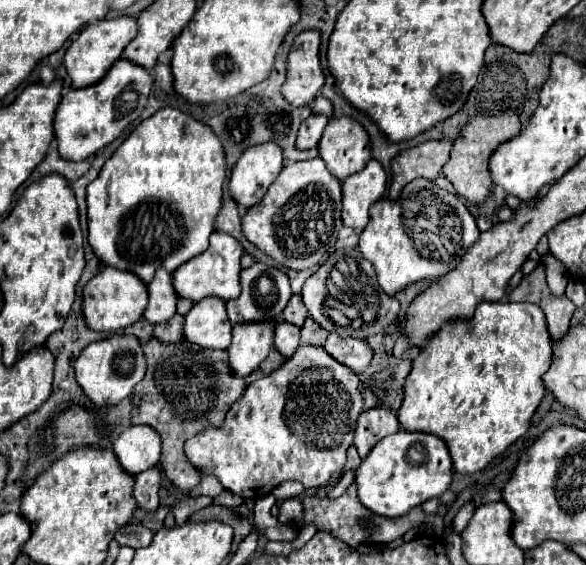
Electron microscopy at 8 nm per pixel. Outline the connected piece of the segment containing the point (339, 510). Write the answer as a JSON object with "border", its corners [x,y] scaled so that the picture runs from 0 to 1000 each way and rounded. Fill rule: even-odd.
{"border":[[[606,855],[575,883],[565,883],[565,880],[514,880],[514,890],[517,890],[517,926],[514,926],[517,933],[534,926],[541,936],[561,940],[565,947],[578,950],[582,958],[589,958],[599,968],[609,968],[616,961],[633,961],[633,965],[664,961],[677,950],[688,950],[691,940],[698,940],[701,933],[715,933],[718,922],[722,926],[742,926],[739,922],[742,915],[725,912],[715,897],[701,901],[695,912],[677,915],[677,919],[660,919],[660,915],[640,912],[637,904],[630,904],[626,897],[616,894],[616,887],[609,880],[609,858]],[[718,912],[722,912],[722,919],[718,919]]]}

